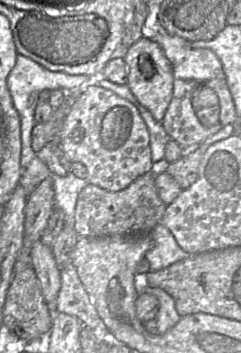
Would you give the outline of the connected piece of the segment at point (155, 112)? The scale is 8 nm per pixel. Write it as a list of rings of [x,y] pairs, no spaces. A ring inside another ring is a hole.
[[[150,32],[123,52],[123,59],[128,69],[127,85],[138,102],[162,123],[173,95],[173,70],[159,44]]]

